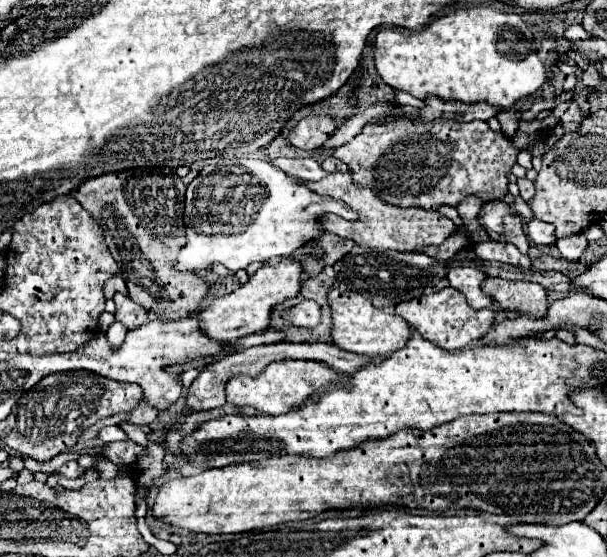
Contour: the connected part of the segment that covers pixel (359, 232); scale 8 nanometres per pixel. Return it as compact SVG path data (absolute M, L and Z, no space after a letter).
M341 171L327 173L327 177L321 181L309 181L309 183L299 181L299 179L295 179L295 181L309 187L317 195L329 195L333 199L347 203L353 211L357 211L359 219L355 219L355 221L347 221L343 217L329 213L329 215L323 215L319 219L319 223L325 231L335 233L339 237L347 237L365 249L367 247L369 249L397 249L397 251L411 251L413 253L419 247L443 243L455 231L453 221L449 217L437 213L437 211L425 211L421 207L397 207L391 203L381 203L381 199L377 199L377 195L373 195L373 191L369 191L367 187L357 187L353 183L349 171L347 173L341 173Z

